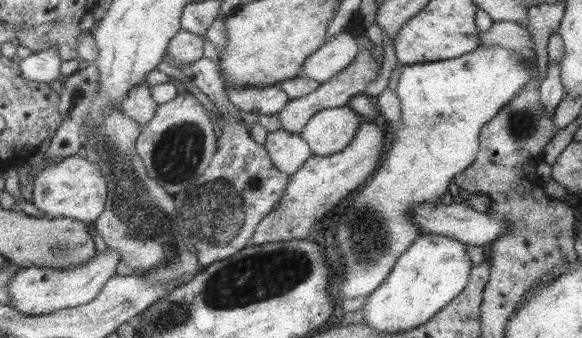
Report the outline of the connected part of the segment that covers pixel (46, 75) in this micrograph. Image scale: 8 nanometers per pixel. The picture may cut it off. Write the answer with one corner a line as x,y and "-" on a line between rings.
56,47
32,52
22,60
16,59
21,77
27,81
38,81
46,85
62,79
60,75
61,60

